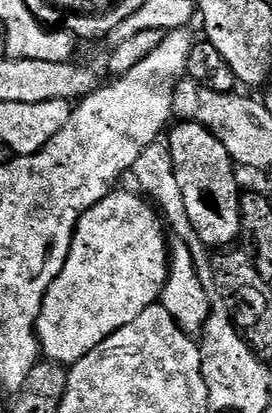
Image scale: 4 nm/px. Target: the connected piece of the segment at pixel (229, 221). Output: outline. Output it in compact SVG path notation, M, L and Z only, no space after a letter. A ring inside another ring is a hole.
M178 122L169 129L168 143L187 211L189 231L198 235L213 250L226 250L234 239L242 236L238 176L234 159L224 150L224 142L213 136L207 128L193 122Z

